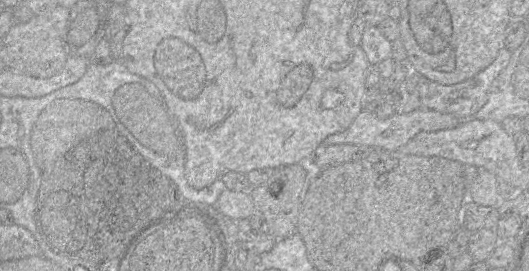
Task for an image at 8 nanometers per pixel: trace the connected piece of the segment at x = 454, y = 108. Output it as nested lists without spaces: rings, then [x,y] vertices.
[[[505,47],[500,50],[496,59],[486,69],[473,78],[455,85],[441,85],[418,76],[417,89],[420,95],[421,108],[451,114],[461,120],[472,118],[487,102],[489,90],[496,77],[507,67],[512,51]]]

